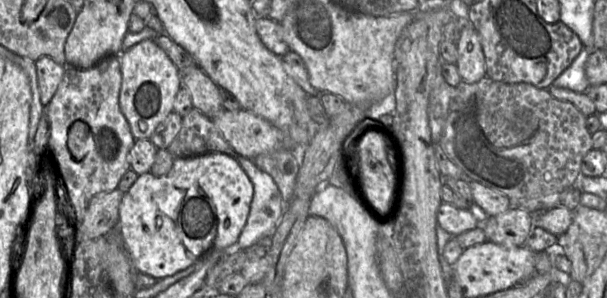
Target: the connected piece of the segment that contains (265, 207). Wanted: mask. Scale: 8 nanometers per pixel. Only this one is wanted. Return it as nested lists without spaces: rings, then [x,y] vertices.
[[[237,156],[237,162],[250,178],[254,194],[247,223],[232,251],[242,251],[271,234],[279,224],[287,204],[274,179],[252,159]]]

